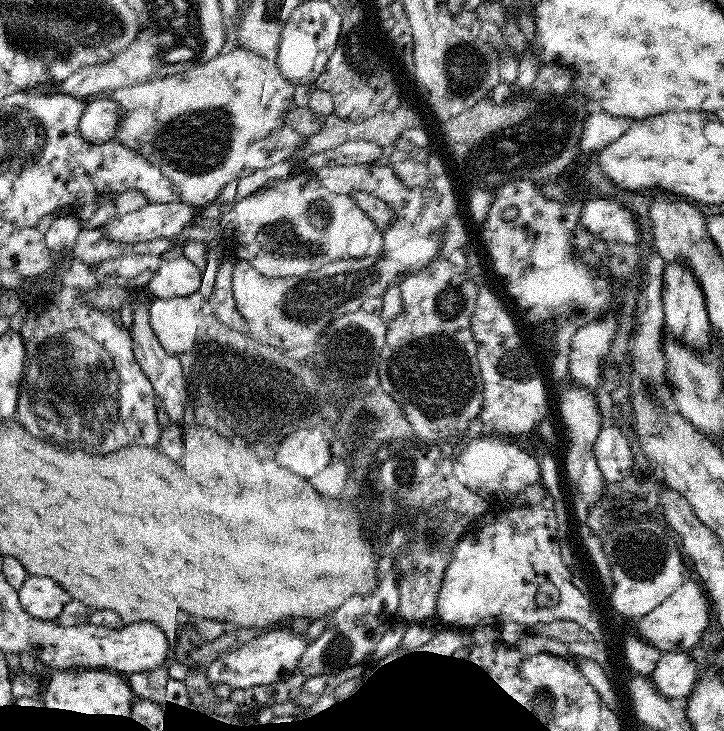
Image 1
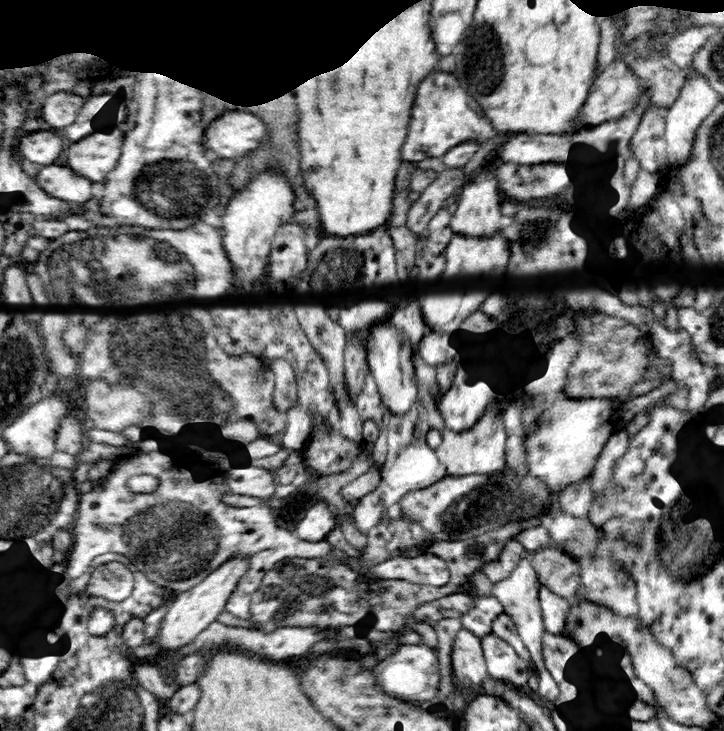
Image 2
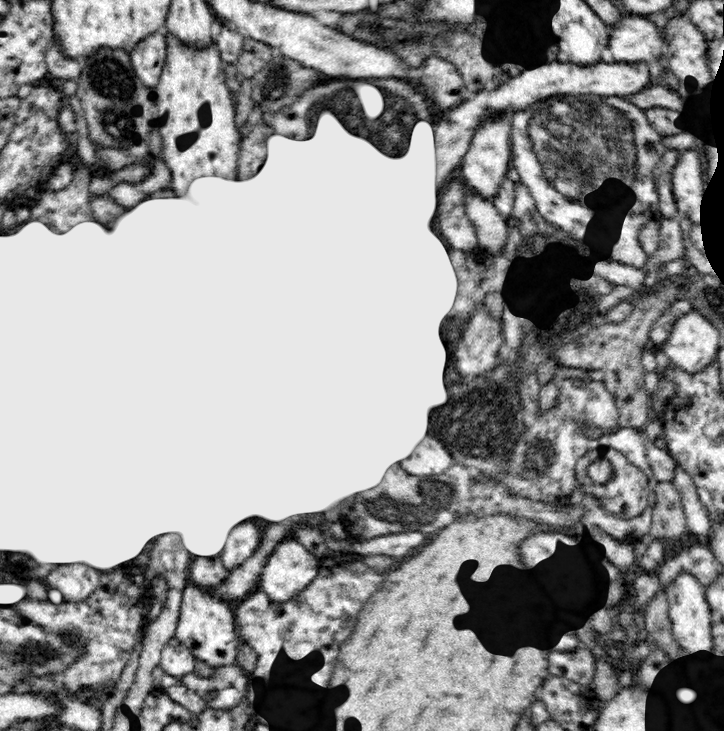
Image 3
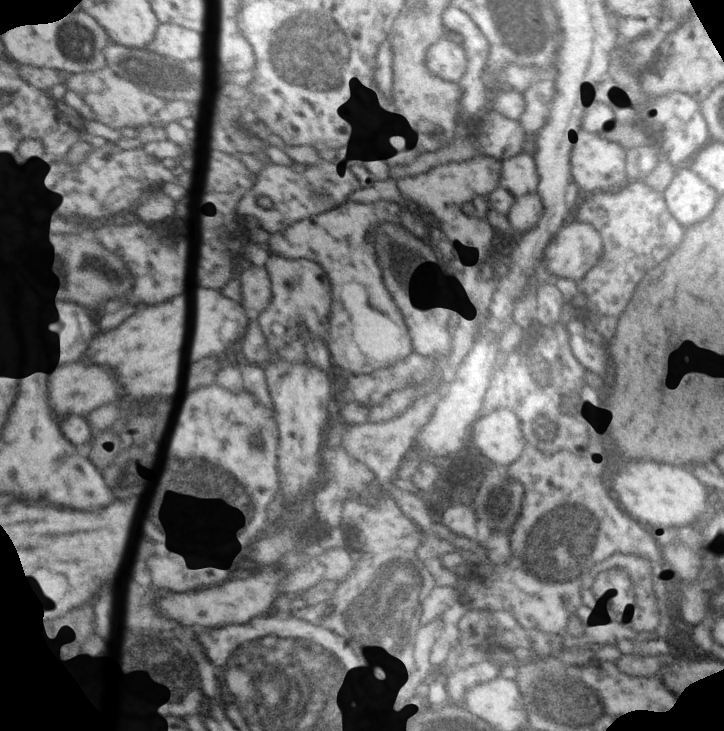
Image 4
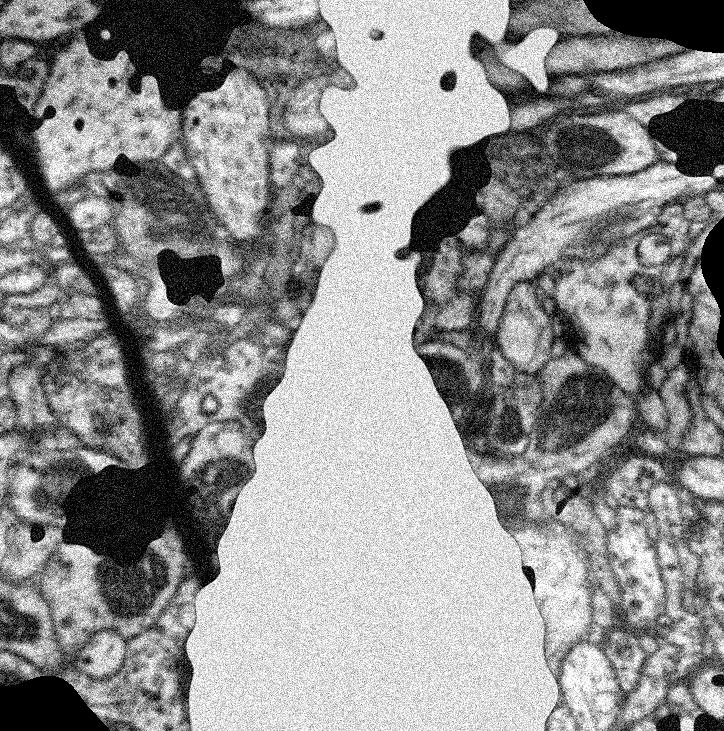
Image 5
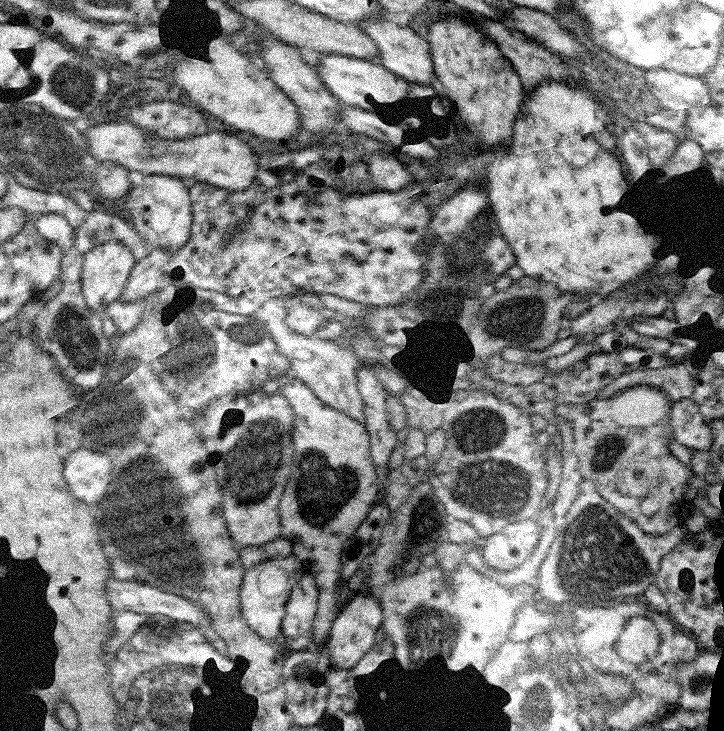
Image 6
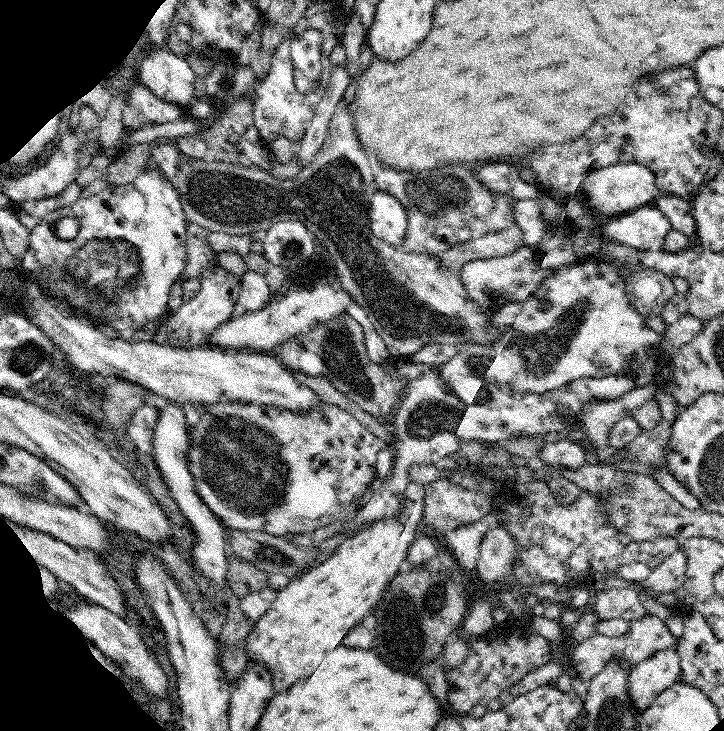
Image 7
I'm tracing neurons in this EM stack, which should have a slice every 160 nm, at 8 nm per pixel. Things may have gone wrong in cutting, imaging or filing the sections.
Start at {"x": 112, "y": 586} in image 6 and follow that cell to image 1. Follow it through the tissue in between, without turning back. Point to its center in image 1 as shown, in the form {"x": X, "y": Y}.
{"x": 167, "y": 379}

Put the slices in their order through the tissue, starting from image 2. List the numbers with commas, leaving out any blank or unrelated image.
2, 4, 3, 7, 5, 1, 6

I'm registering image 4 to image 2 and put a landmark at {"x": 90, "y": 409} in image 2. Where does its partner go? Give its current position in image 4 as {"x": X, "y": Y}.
{"x": 434, "y": 650}

